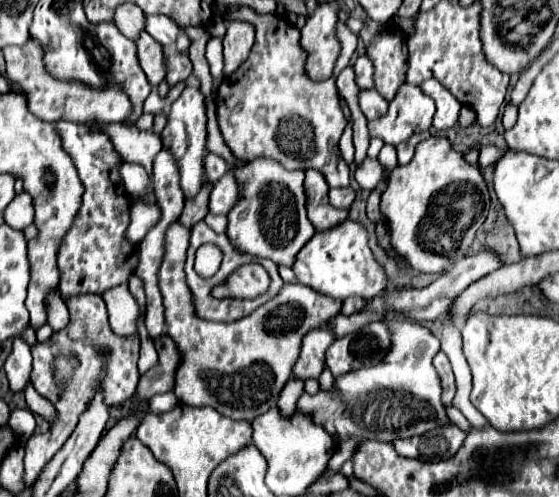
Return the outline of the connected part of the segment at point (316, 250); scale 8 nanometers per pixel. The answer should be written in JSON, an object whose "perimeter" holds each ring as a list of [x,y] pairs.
{"perimeter":[[[351,219],[343,221],[341,225],[333,229],[315,233],[313,239],[299,251],[293,271],[299,283],[339,301],[347,297],[373,299],[381,295],[389,283],[385,269],[381,267],[381,263],[373,257],[369,249],[367,231],[363,229],[361,223],[355,223]]]}

